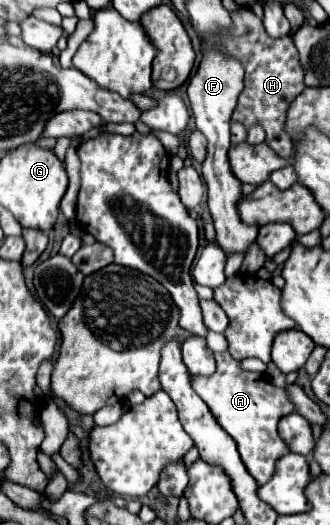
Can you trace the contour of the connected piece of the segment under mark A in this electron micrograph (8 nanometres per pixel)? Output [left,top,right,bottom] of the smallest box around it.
[191,351,295,485]

